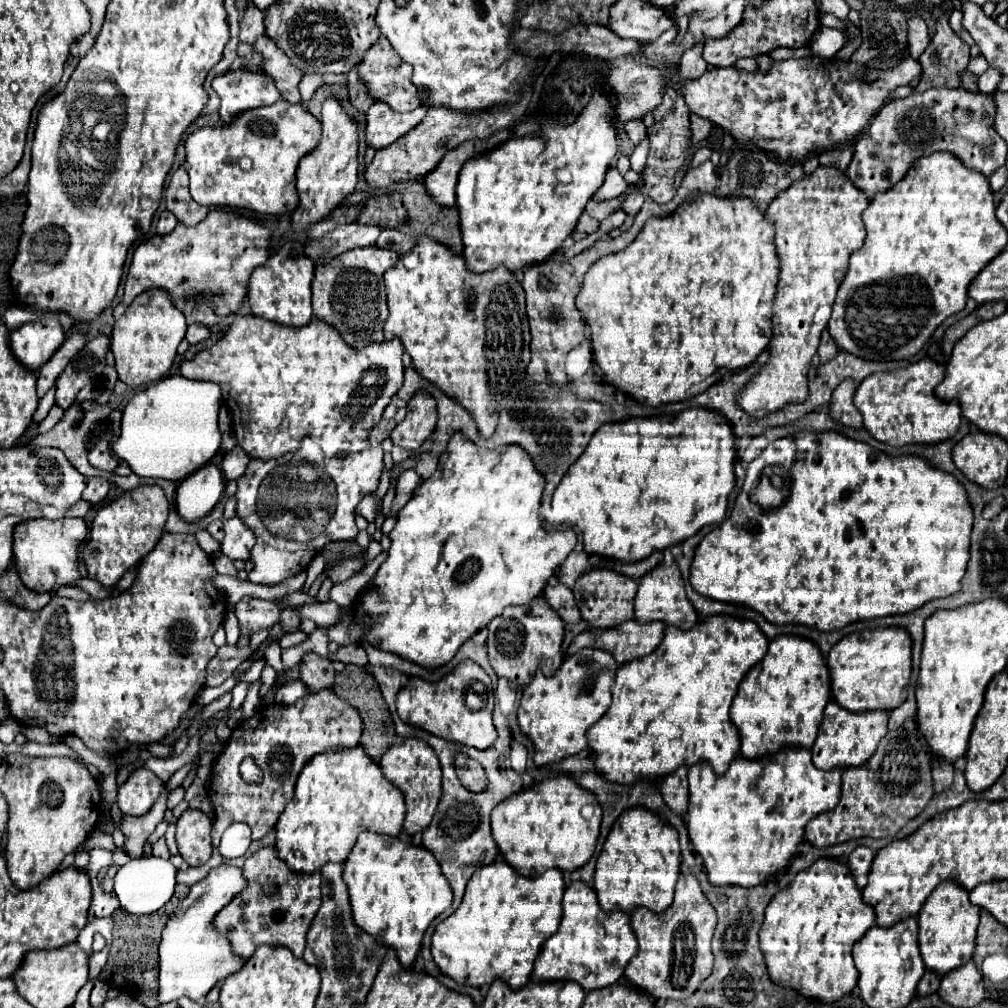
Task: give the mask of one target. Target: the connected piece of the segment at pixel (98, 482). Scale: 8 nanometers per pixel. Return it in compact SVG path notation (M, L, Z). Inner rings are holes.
M89 478L87 488L85 488L81 498L87 500L91 506L95 506L95 504L99 504L99 502L103 502L107 498L109 490L111 490L111 486L107 484L105 478Z

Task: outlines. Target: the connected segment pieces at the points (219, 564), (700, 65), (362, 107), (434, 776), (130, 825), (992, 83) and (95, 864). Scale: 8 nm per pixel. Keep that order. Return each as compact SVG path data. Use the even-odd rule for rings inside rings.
M217 556L217 558L213 558L213 564L215 564L215 570L219 572L219 574L229 574L229 576L237 576L237 578L241 578L241 580L245 580L247 578L247 572L245 570L235 570L235 566L233 566L233 562L227 558L227 556Z
M697 44L683 54L681 66L679 66L679 82L697 80L699 76L703 76L703 72L707 72L707 64L703 62L701 50L703 50L703 44Z
M353 68L347 74L347 88L349 88L349 102L359 110L359 112L367 112L367 108L373 104L373 98L367 96L363 82L357 78L357 68Z
M411 738L411 740L405 740L401 746L391 746L385 752L385 758L381 758L379 766L381 766L383 776L389 782L393 782L393 786L399 788L405 796L407 816L405 816L403 830L409 836L423 832L427 828L427 824L431 824L431 818L433 818L439 798L441 798L441 766L439 766L435 752L431 748L427 748L427 744L423 740Z
M163 790L163 794L159 796L159 800L155 802L155 806L145 814L145 816L139 816L139 818L133 818L133 816L123 816L123 824L121 824L121 830L125 834L125 854L129 858L141 858L143 856L143 846L149 838L149 834L155 830L155 826L163 820L163 814L167 810L165 802L167 802L167 796L169 792Z
M989 68L987 72L983 72L983 74L979 76L979 84L977 84L979 92L983 92L983 94L991 94L991 92L997 88L999 78L1001 78L1001 72L997 72L995 68Z
M103 848L89 850L89 856L91 856L91 862L89 862L89 874L91 874L91 878L97 876L97 872L101 870L101 866L109 866L111 864L111 852L107 852Z

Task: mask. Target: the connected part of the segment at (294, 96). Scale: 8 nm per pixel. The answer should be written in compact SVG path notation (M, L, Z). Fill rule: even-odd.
M265 34L255 40L253 48L257 52L261 52L265 56L265 74L269 74L277 86L277 90L281 92L283 100L291 102L291 104L299 104L301 96L299 96L299 82L301 82L301 72L299 68L295 68L289 60L289 56L285 56L285 52L281 48L277 48L277 44L267 38Z

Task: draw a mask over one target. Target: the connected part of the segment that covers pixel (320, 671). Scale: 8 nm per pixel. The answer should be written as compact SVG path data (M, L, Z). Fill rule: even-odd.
M307 654L301 662L301 682L307 684L309 692L321 692L323 688L331 688L335 678L335 670L329 658L321 658L317 654Z

